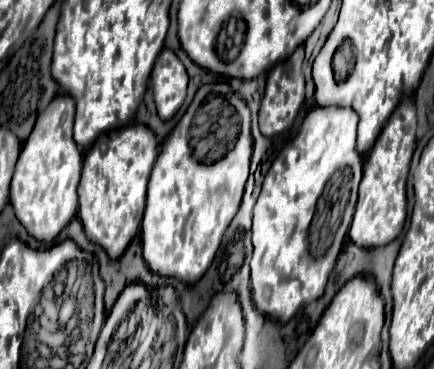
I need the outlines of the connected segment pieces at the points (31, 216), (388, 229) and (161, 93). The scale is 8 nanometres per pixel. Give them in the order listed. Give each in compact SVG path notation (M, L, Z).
M58 96L38 116L36 126L26 140L10 186L10 204L20 224L40 242L52 242L78 212L78 182L82 170L82 150L72 138L74 100Z
M404 98L390 120L386 122L382 134L378 136L374 148L368 152L364 162L364 178L360 182L360 194L356 204L356 214L350 226L350 240L358 248L378 248L386 246L398 238L406 222L406 180L410 170L410 160L416 148L416 110L410 98Z
M164 48L156 58L152 70L152 86L160 120L170 120L186 100L188 74L178 56L168 48Z

